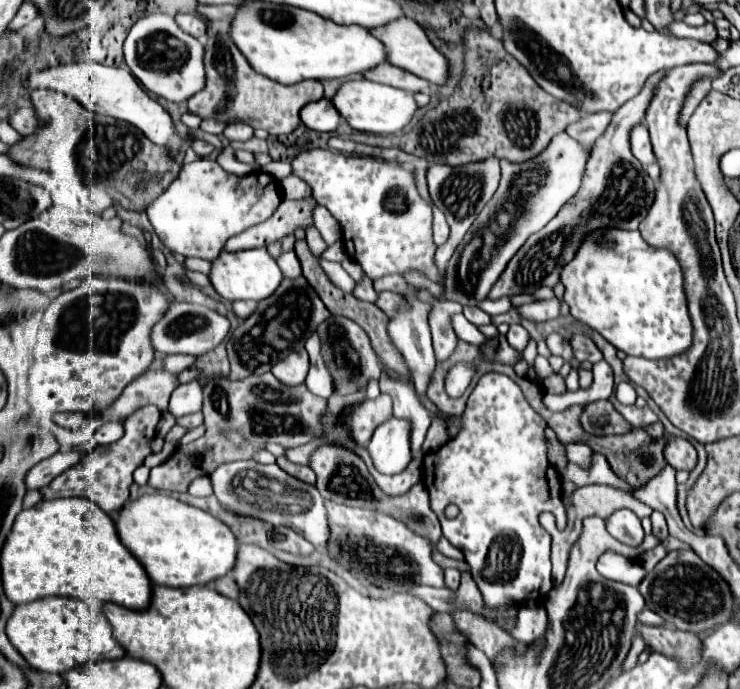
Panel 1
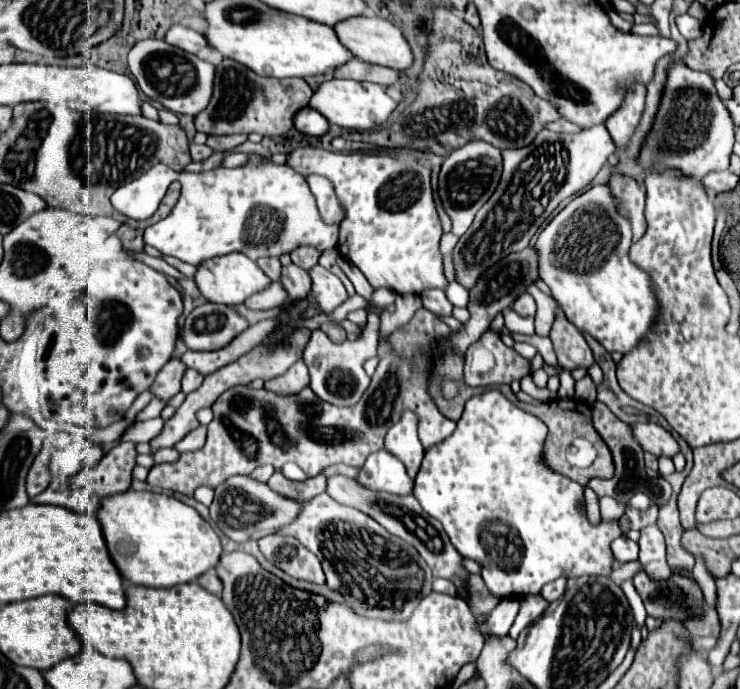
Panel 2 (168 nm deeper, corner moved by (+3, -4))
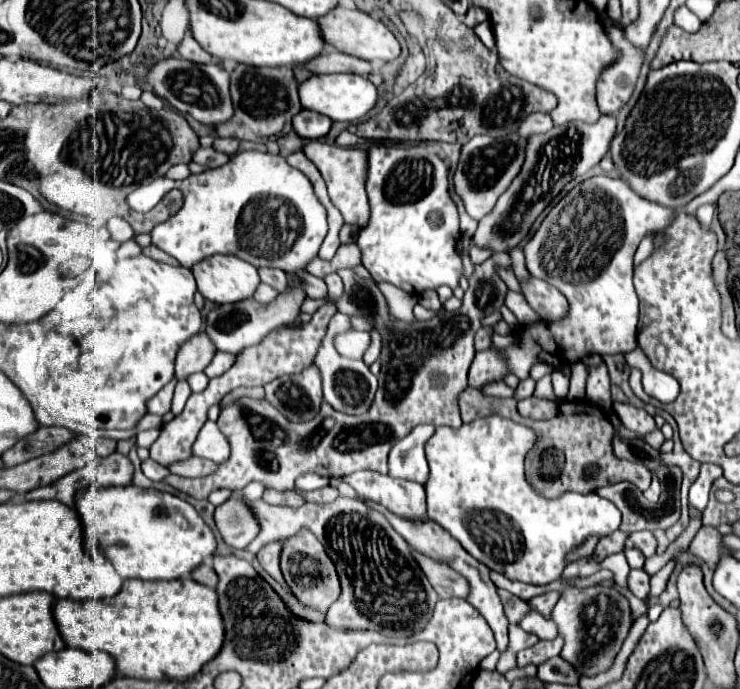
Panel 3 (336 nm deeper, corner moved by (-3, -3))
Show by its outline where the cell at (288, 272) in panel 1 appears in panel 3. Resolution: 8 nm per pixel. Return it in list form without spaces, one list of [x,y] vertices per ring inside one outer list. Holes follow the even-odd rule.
[[[305,272],[303,280],[305,280],[303,288],[305,288],[305,292],[307,292],[309,298],[325,298],[327,296],[327,284],[321,278],[311,276],[311,274]]]

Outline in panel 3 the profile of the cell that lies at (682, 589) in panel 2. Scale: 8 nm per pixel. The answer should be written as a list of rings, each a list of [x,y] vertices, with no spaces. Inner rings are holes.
[[[631,570],[629,576],[627,576],[627,586],[629,586],[629,590],[637,598],[647,600],[647,594],[649,594],[649,574],[645,570]]]

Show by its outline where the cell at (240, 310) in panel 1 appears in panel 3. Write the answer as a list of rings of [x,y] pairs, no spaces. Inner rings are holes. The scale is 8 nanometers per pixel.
[[[259,284],[257,286],[257,290],[255,290],[255,294],[253,294],[253,298],[257,300],[257,302],[271,302],[273,298],[277,296],[277,292],[271,288],[271,286],[265,286],[265,284]]]

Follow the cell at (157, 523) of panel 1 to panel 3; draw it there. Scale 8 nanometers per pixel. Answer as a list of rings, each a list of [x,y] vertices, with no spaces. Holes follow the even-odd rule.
[[[133,484],[85,488],[75,496],[75,510],[81,516],[87,554],[93,560],[97,552],[105,556],[121,578],[187,578],[205,558],[213,556],[217,546],[211,528],[189,502],[155,488],[139,488]]]

